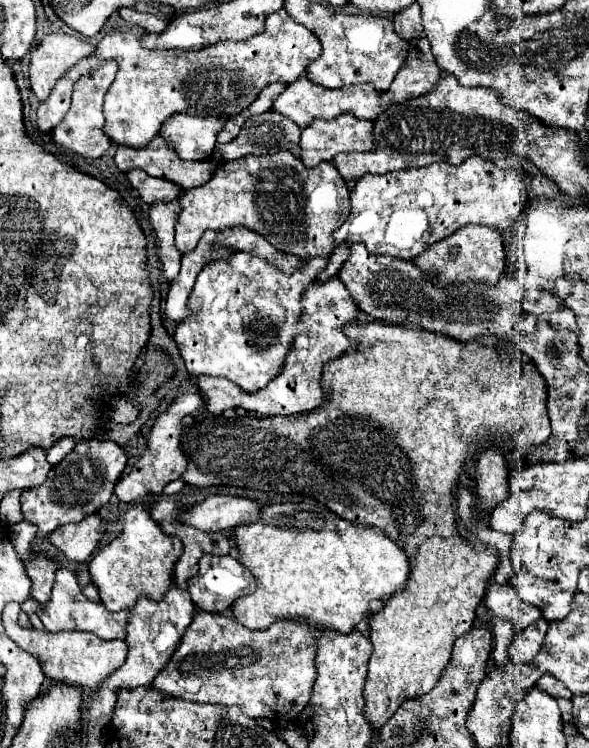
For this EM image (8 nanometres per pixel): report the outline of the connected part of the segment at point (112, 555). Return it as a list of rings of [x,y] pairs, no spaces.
[[[130,503],[128,509],[112,523],[120,529],[118,537],[102,547],[88,563],[92,585],[98,589],[102,603],[112,611],[120,611],[134,607],[142,593],[148,593],[152,599],[160,599],[172,583],[172,571],[182,553],[182,541],[166,535],[142,503]]]

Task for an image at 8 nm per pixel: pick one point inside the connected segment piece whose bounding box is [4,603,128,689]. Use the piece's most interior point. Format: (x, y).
(72, 657)

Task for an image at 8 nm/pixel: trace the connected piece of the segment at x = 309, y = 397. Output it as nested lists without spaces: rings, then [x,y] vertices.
[[[332,277],[322,285],[310,285],[302,297],[302,317],[298,325],[300,333],[292,341],[292,349],[284,361],[282,373],[276,379],[272,379],[264,389],[250,395],[240,391],[232,381],[216,381],[216,377],[198,377],[198,387],[206,399],[206,409],[212,415],[222,415],[224,411],[240,407],[254,417],[274,417],[296,415],[320,407],[326,399],[326,393],[322,389],[322,369],[328,365],[328,361],[334,361],[336,357],[360,349],[360,343],[354,343],[344,335],[346,323],[358,319],[358,313],[360,307],[356,305],[356,301],[338,277]]]

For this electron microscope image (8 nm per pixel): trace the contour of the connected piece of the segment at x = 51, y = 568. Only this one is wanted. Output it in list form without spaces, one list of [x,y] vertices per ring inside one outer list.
[[[34,553],[24,567],[32,581],[32,593],[30,593],[32,599],[36,599],[40,605],[46,605],[52,593],[52,583],[54,583],[54,573],[58,569],[58,561],[44,557],[42,553]]]

